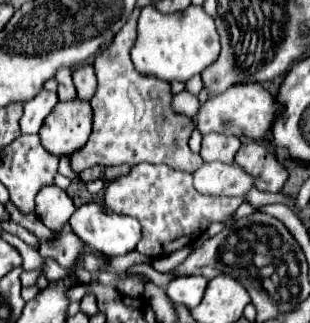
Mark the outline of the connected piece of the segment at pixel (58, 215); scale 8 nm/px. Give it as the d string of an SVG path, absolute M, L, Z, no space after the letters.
M46 185L36 195L36 217L52 231L62 231L74 211L72 199L56 185Z

